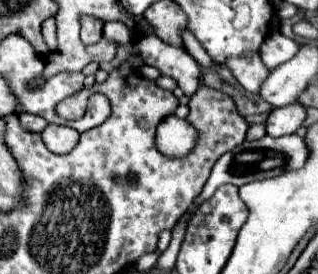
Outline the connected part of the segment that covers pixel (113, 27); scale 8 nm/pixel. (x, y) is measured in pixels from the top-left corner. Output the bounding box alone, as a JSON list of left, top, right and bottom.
[103,21,131,45]

